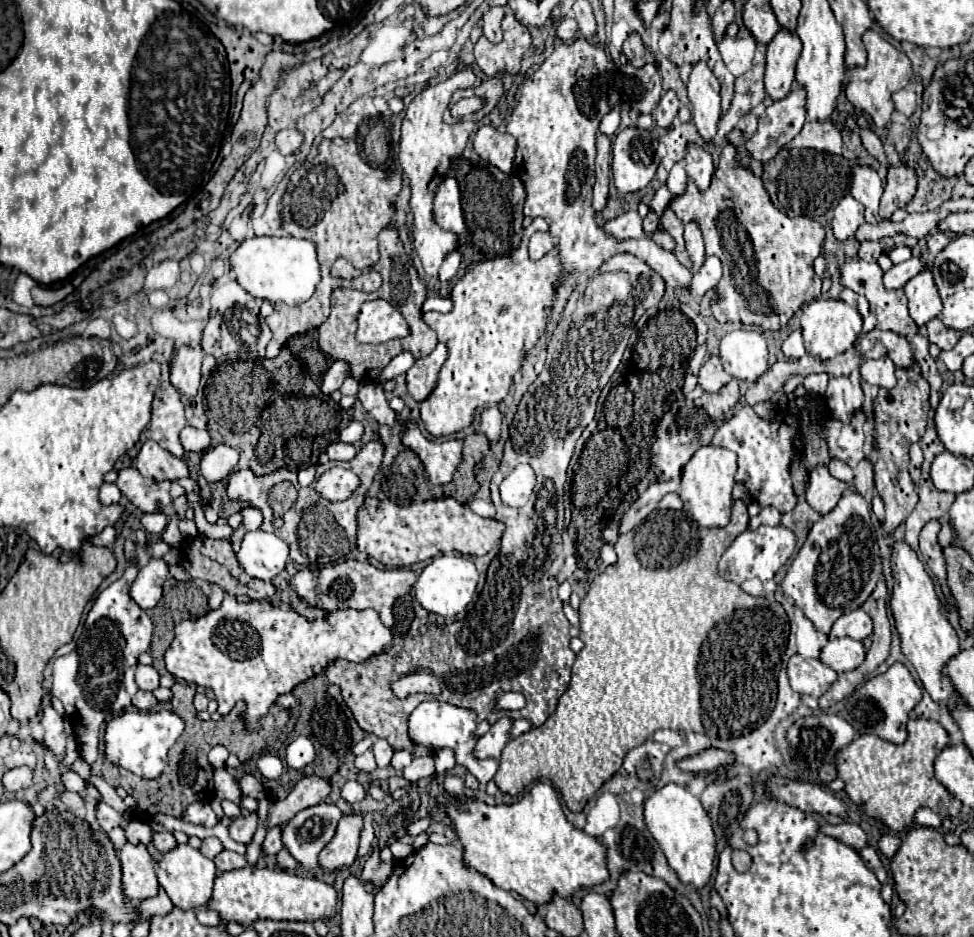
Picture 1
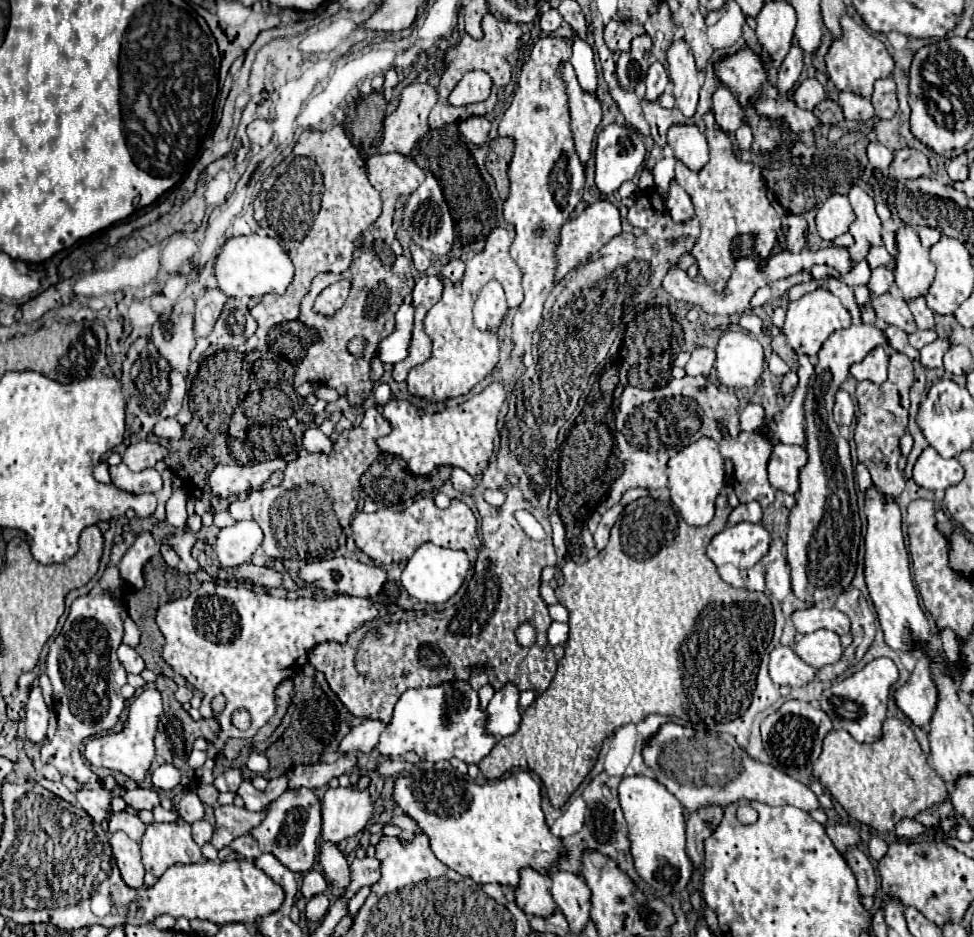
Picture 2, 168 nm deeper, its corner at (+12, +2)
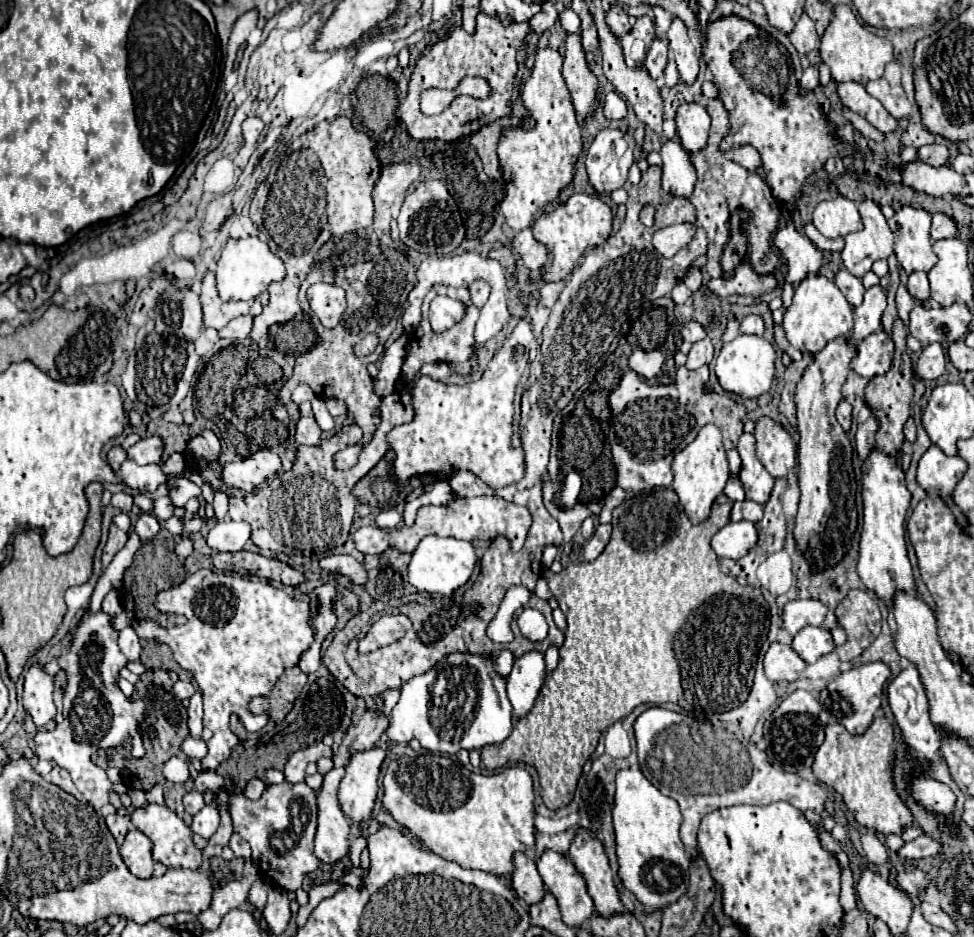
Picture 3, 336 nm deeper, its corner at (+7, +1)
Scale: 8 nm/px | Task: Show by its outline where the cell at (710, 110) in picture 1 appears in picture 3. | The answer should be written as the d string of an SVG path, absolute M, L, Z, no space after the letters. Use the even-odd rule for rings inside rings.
M680 18L672 20L672 26L668 30L668 42L670 42L670 50L674 54L674 60L678 64L678 72L680 72L680 82L682 84L694 84L696 76L698 76L698 60L700 56L696 54L690 38L688 38L688 30L686 24Z

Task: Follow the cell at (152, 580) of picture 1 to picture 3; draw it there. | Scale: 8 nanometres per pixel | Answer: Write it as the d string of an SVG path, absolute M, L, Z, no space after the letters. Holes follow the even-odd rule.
M144 512L144 514L138 518L138 522L134 524L134 532L138 534L140 542L146 544L146 542L152 542L152 540L156 538L156 534L160 532L160 524L158 524L156 516Z

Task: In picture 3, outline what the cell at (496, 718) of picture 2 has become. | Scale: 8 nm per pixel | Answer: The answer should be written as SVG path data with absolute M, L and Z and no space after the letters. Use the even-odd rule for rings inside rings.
M526 652L514 662L514 668L506 680L508 700L512 704L512 716L516 720L526 718L534 706L534 700L544 684L544 654Z

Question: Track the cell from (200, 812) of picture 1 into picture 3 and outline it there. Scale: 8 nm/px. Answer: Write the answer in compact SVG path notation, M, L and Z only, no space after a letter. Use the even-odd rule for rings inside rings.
M190 790L186 796L184 796L184 808L188 814L198 814L202 808L204 808L204 796L198 792L198 790Z

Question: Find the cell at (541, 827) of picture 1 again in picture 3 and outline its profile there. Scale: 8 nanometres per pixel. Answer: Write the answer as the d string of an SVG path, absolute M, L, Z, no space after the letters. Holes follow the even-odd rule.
M404 756L392 760L386 768L382 804L392 814L392 818L406 826L426 848L450 862L460 864L462 868L482 870L504 878L510 876L514 870L512 858L516 852L532 852L536 848L534 786L530 772L520 766L504 768L500 774L482 776L470 772L450 756Z

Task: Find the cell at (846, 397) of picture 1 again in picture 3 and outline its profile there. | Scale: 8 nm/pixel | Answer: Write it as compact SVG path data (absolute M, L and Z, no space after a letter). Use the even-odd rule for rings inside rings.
M842 400L836 408L836 420L840 422L840 426L848 432L852 426L852 406L848 400Z

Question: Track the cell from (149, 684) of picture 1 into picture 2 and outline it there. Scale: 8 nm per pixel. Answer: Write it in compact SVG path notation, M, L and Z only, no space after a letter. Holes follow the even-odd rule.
M121 643L119 649L117 649L117 655L119 655L119 661L123 663L123 667L125 667L127 673L141 673L145 669L143 659L137 655L137 651L133 647Z

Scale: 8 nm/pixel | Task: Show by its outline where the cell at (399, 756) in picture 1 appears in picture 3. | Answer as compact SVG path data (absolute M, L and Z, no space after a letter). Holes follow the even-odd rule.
M448 654L444 656L430 672L422 674L422 676L416 676L412 680L408 680L402 690L400 690L400 700L398 704L394 706L392 714L390 714L390 724L388 724L388 730L386 730L386 736L396 742L396 744L408 744L410 740L418 740L422 744L422 748L434 752L434 754L456 754L458 750L482 750L484 746L492 746L492 744L500 744L508 738L508 734L512 732L512 706L510 706L510 700L506 696L506 680L498 678L496 672L494 672L494 660L492 658L482 658L482 656L472 656L472 654Z

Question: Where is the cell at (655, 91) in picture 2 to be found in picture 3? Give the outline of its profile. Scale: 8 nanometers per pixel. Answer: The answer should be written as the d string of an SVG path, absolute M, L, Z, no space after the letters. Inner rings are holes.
M656 38L650 46L650 52L648 52L646 60L644 60L644 66L652 74L652 78L658 80L658 78L664 76L666 64L668 64L668 46L660 38Z

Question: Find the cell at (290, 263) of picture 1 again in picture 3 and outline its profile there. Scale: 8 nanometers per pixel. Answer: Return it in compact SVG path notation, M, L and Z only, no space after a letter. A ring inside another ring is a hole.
M238 238L228 240L218 260L218 292L222 300L252 300L262 294L272 282L282 282L286 276L284 262L268 248L260 238Z

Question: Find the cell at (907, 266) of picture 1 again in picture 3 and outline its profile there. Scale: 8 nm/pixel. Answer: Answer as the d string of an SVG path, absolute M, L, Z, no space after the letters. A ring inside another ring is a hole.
M872 286L864 292L864 302L854 310L854 334L852 340L864 340L868 334L876 334L882 330L882 314L886 310L886 288Z

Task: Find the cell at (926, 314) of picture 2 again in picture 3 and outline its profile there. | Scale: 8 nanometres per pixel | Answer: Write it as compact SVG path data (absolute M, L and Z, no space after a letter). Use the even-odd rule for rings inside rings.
M914 272L910 274L908 278L908 284L906 284L910 296L920 302L920 304L926 304L930 300L930 286L928 286L928 276L924 272Z

